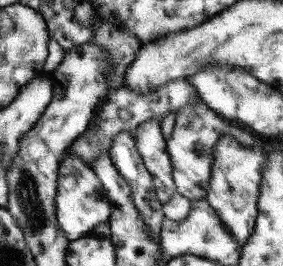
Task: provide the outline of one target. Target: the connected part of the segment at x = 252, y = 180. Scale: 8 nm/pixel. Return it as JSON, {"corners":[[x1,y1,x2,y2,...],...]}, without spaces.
{"corners":[[222,136,212,149,212,165,209,175,209,186,205,200,214,210,218,220,236,240,238,245,244,245,253,230,257,217,257,197,260,180,266,160,259,143,252,148,240,146,230,136]]}

